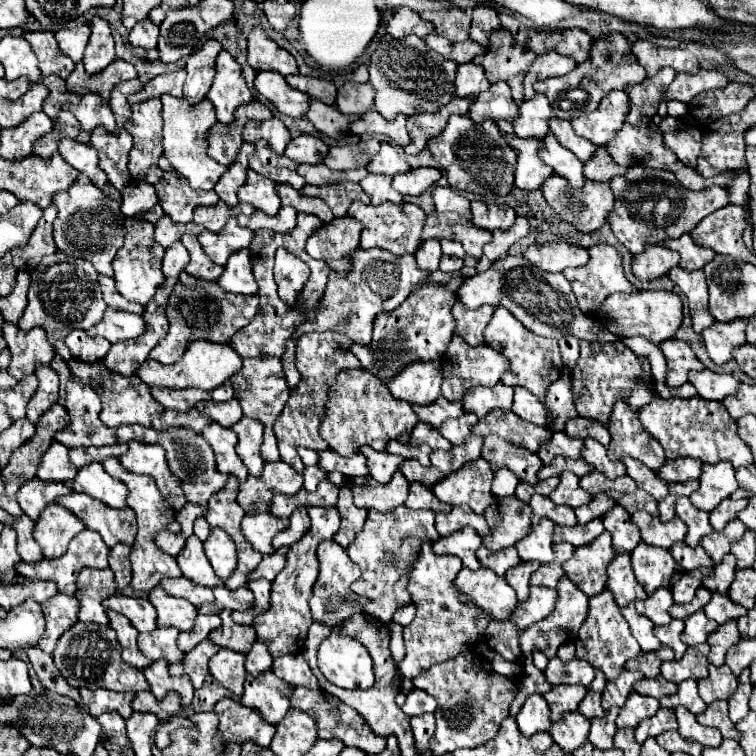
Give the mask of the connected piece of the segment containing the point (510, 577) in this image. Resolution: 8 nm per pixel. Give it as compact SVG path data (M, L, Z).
M520 561L518 567L512 567L506 571L506 581L512 585L512 589L518 595L518 601L528 599L528 587L530 587L530 575L540 567L540 563L532 561Z

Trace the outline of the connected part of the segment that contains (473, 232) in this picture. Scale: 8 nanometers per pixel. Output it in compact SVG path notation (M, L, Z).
M430 213L426 217L426 225L422 229L420 239L450 239L462 243L468 255L482 257L482 247L492 239L492 233L488 229L476 227L470 219L464 219L460 215L448 215L448 213Z

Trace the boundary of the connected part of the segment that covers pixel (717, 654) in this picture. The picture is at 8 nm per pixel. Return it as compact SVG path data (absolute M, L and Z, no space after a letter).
M728 621L724 625L718 625L716 631L712 631L708 635L708 645L710 645L710 653L708 653L708 661L716 667L724 665L724 655L726 651L736 645L740 641L738 629L736 629L736 621Z

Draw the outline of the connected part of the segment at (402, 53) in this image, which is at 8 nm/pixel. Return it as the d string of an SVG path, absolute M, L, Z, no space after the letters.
M416 35L376 43L372 47L368 63L370 83L376 91L374 97L376 111L386 119L394 119L398 113L416 115L438 111L444 103L448 103L456 95L454 93L456 67L458 65L454 61L444 59L436 51L428 49L428 45Z

